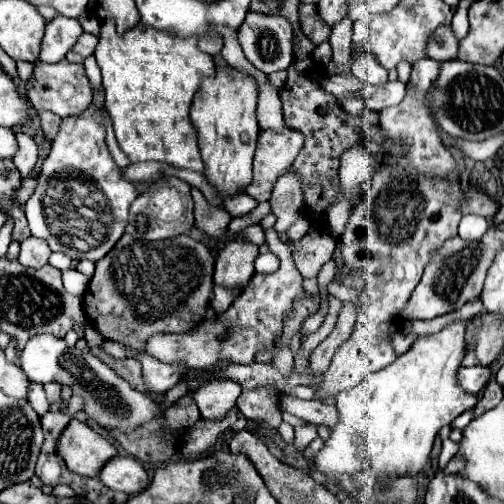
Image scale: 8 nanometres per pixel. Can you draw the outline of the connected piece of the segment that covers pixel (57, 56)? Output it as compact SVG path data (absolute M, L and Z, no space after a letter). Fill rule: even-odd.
M56 16L46 24L46 34L40 44L40 62L60 62L66 52L76 44L82 26L74 18Z

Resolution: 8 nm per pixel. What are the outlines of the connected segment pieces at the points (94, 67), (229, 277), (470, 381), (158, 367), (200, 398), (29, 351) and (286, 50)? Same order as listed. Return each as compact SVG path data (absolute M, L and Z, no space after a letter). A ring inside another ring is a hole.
M88 56L88 58L84 60L84 66L86 66L86 74L88 74L88 78L90 78L92 90L94 90L94 88L100 88L102 78L100 78L100 68L98 68L98 64L96 64L96 58L94 58L94 56Z
M234 240L226 244L216 254L216 268L214 268L214 284L224 286L228 290L242 290L250 276L254 274L252 260L256 258L258 246L254 244L240 244Z
M472 366L472 368L460 368L456 378L458 378L458 384L464 392L470 392L470 394L478 394L490 380L492 372L490 368L486 366Z
M138 356L142 364L142 380L152 396L164 396L174 384L178 384L186 366L164 364L152 356Z
M224 380L224 382L210 382L210 386L196 390L194 398L202 418L216 422L228 416L228 412L236 406L240 392L242 392L240 384L232 380Z
M32 336L24 352L20 354L20 368L34 382L58 382L70 386L72 394L84 400L84 414L106 430L120 430L124 434L130 434L138 426L142 426L150 416L150 402L146 402L144 392L134 390L118 372L112 372L108 364L88 354L88 350L68 348L62 338Z
M248 12L242 28L238 30L240 46L246 54L246 58L264 74L272 74L278 70L284 70L292 64L294 52L292 52L292 24L284 16L270 16L260 12Z

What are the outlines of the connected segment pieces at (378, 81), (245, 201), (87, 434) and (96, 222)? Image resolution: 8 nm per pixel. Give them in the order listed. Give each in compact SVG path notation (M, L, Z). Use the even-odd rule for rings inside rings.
M352 50L352 72L366 84L382 86L388 82L388 72L378 64L370 50Z
M244 194L244 196L234 196L232 200L224 202L224 208L228 210L228 214L230 214L232 218L236 218L236 216L244 216L244 214L248 214L250 210L254 210L256 204L258 204L258 202L256 202L252 196Z
M72 418L56 444L58 456L80 476L98 476L104 462L114 458L116 448L88 424Z
M86 108L80 116L62 118L60 130L52 140L52 150L42 164L38 186L34 194L24 204L24 214L28 218L32 236L48 242L52 250L60 250L72 260L100 260L106 252L120 240L128 224L128 208L136 198L134 184L124 180L120 168L114 164L104 138L102 114L100 110Z

